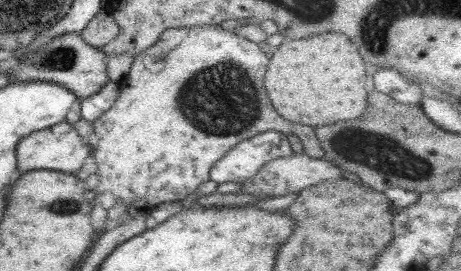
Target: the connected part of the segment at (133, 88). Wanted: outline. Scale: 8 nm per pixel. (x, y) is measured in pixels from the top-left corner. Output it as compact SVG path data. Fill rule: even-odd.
M219 24L165 30L156 43L133 57L127 75L117 81L119 92L115 103L90 123L97 138L90 146L91 155L95 159L96 177L100 179L94 189L87 188L91 196L110 193L113 201L122 201L125 206L130 201L142 199L149 209L160 203L181 201L200 183L209 180L210 168L230 148L263 131L297 132L304 155L314 159L326 158L315 137L315 127L295 126L282 119L270 105L263 86L268 57L266 49L236 30L224 31Z

